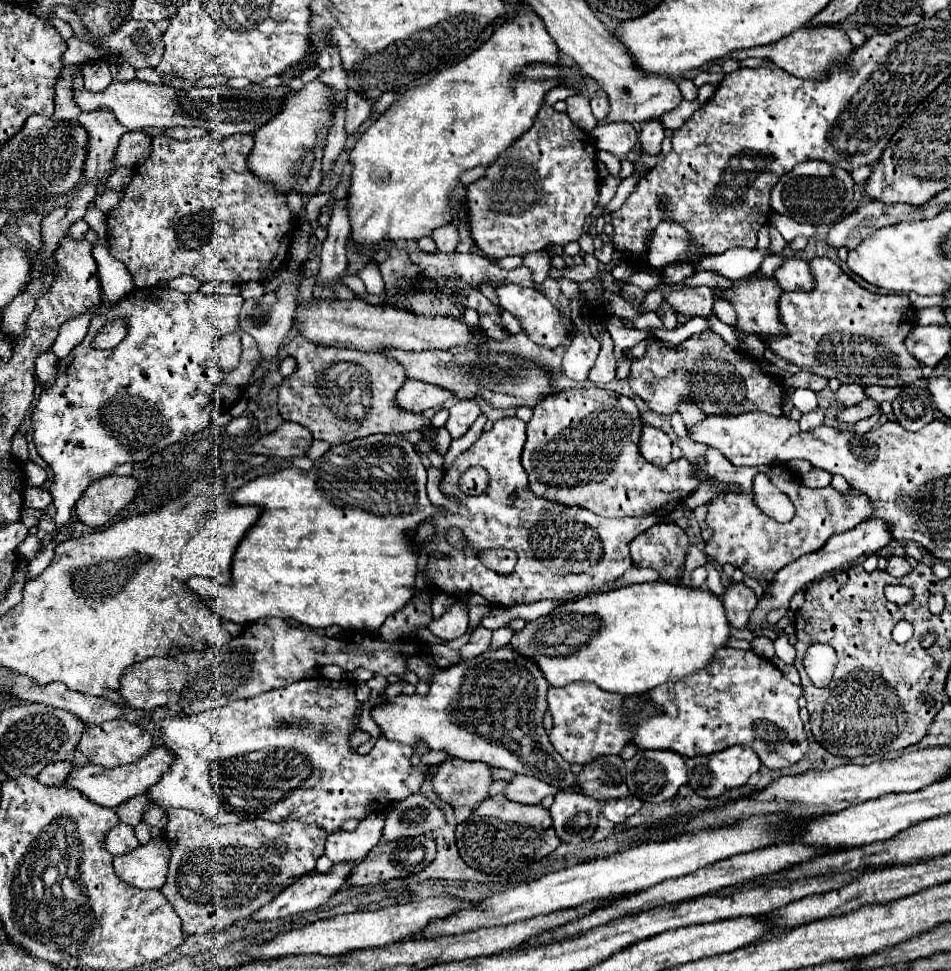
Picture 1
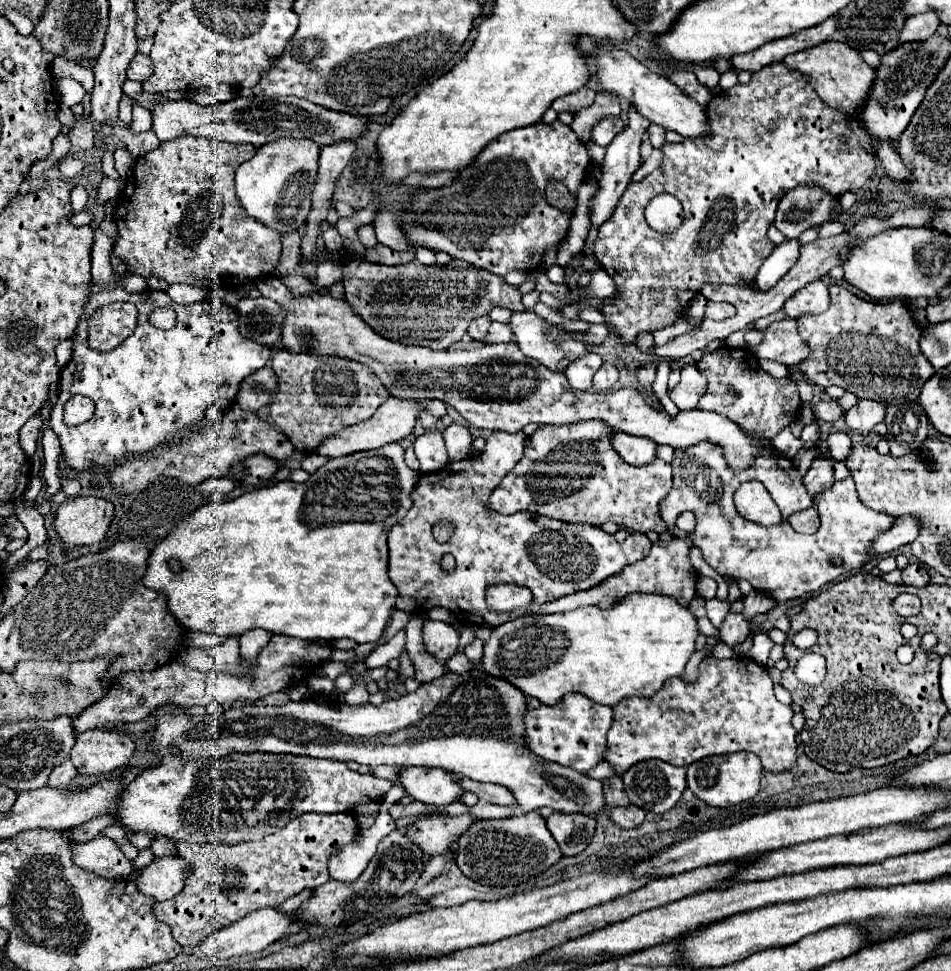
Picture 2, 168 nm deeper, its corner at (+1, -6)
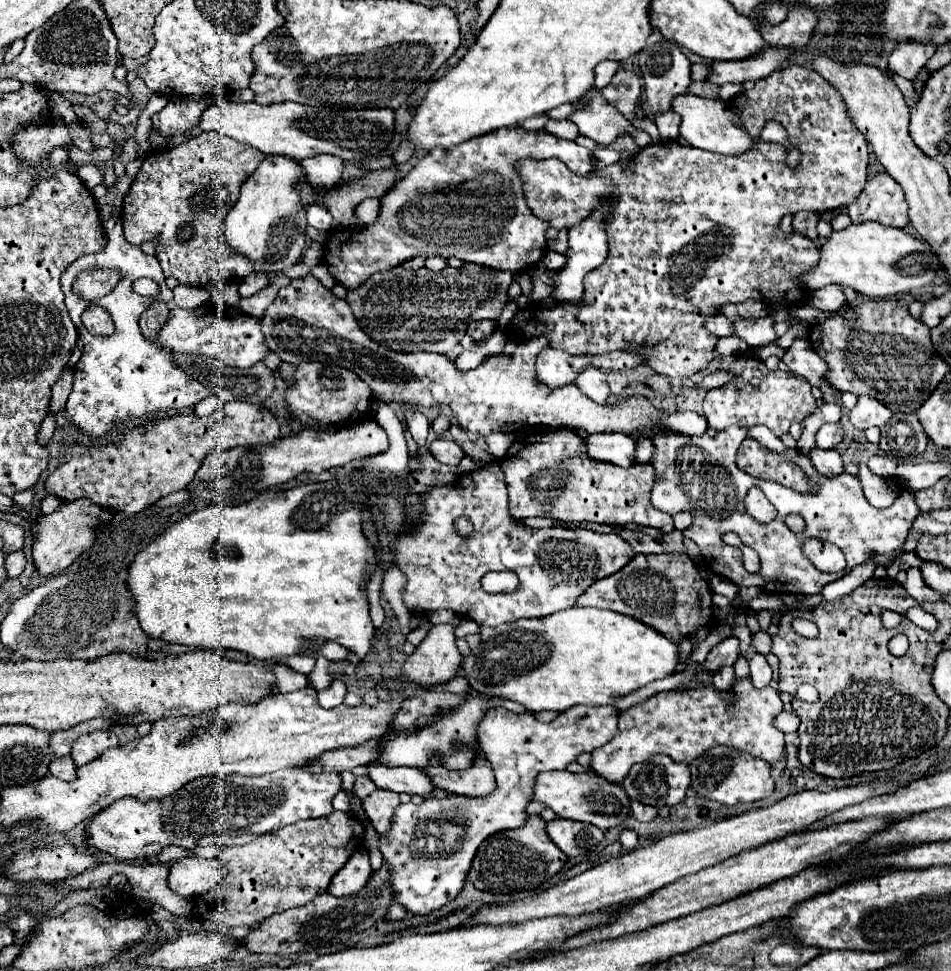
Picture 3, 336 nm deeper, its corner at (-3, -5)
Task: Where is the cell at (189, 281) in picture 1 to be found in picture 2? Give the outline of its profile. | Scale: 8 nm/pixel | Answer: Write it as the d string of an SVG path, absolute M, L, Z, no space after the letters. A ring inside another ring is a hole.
M171 284L167 288L167 294L177 304L193 304L193 302L205 300L205 290L197 286L189 286L189 284Z

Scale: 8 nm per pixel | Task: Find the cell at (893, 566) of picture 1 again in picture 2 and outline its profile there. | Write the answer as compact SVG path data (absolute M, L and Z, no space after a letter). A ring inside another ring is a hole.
M909 564L901 574L903 574L903 580L909 586L927 586L927 584L931 584L931 574L927 572L927 568L923 564Z

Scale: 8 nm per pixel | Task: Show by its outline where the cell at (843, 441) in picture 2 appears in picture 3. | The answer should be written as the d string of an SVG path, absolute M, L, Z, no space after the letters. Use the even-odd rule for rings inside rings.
M857 461L857 465L859 465L859 479L861 479L863 493L865 493L867 501L869 501L873 507L879 507L879 509L889 507L889 505L895 501L895 497L899 495L899 493L895 491L895 487L891 485L891 481L873 475L863 461Z

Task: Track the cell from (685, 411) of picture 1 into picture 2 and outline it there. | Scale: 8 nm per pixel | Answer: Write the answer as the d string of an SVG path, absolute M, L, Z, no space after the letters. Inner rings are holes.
M687 364L681 370L681 380L675 390L671 390L671 400L677 404L679 410L693 410L697 408L699 398L707 390L707 380L701 376L695 364Z

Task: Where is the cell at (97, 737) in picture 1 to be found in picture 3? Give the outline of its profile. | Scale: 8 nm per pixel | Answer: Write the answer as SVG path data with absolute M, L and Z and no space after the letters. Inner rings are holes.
M93 731L93 733L81 735L73 743L71 757L73 757L75 765L81 767L83 763L99 759L103 755L103 751L107 751L111 747L119 747L119 737L113 731Z

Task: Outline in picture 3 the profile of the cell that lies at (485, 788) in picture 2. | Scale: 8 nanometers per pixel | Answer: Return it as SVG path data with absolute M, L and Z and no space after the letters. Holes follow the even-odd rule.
M485 757L475 759L475 767L467 771L449 771L439 767L439 763L431 763L431 767L425 767L425 771L431 775L435 785L455 795L487 797L491 791L495 791L495 775Z

